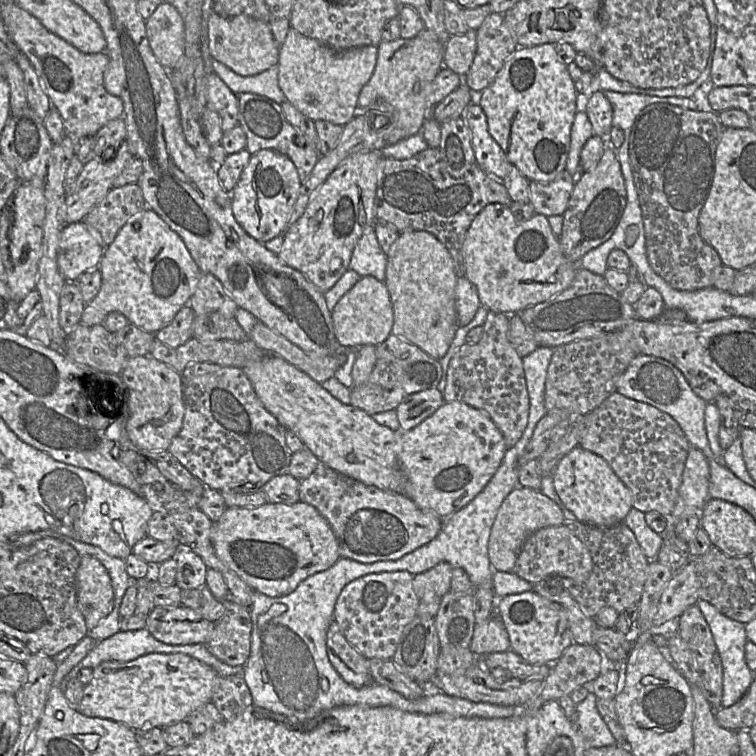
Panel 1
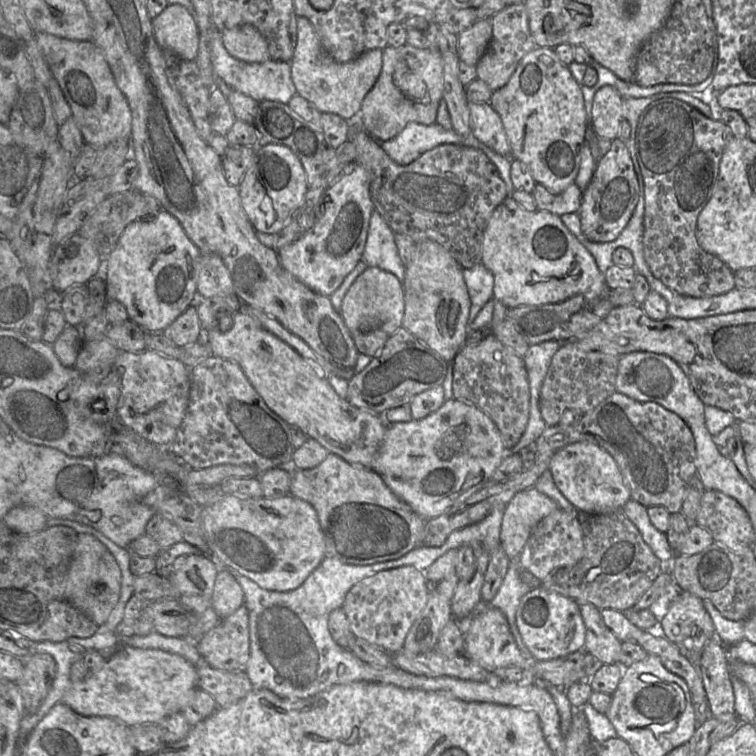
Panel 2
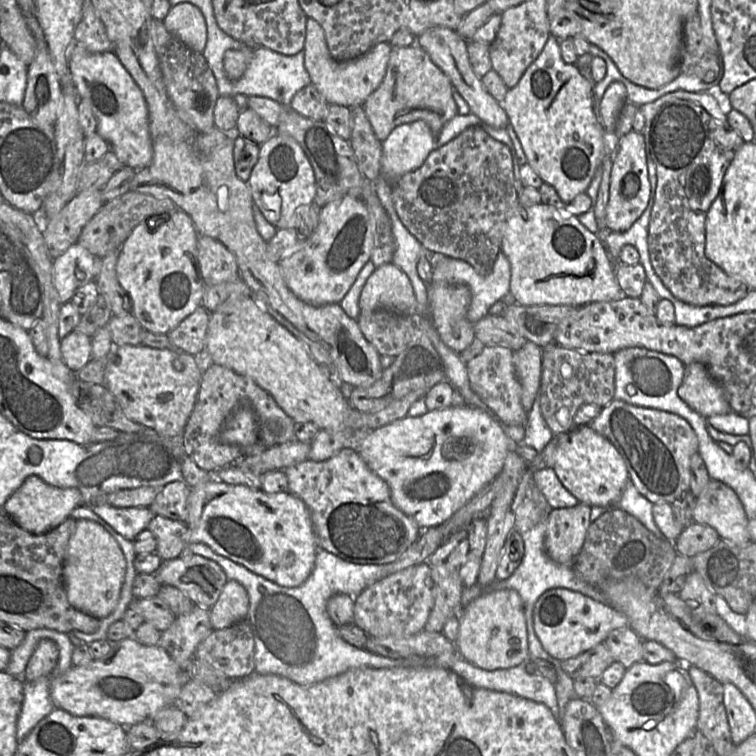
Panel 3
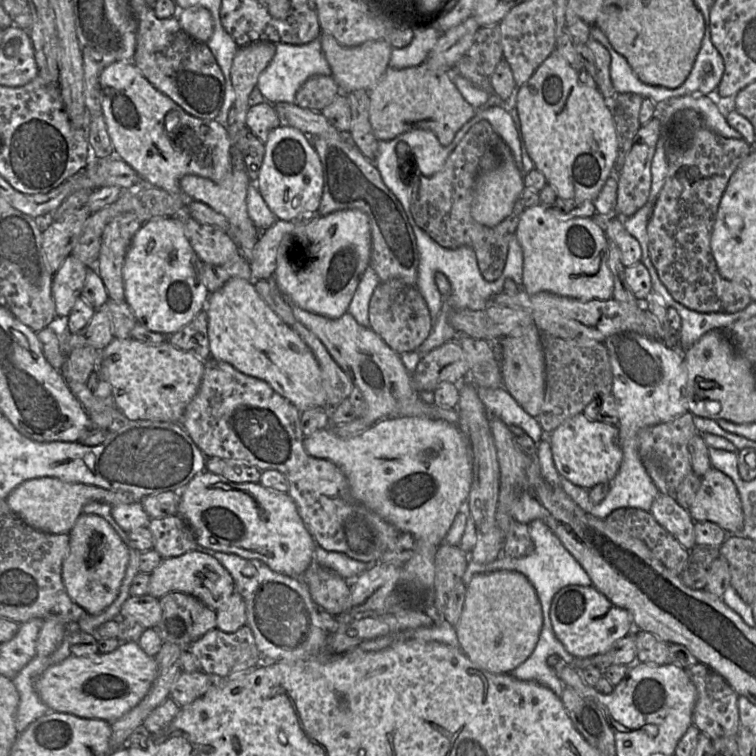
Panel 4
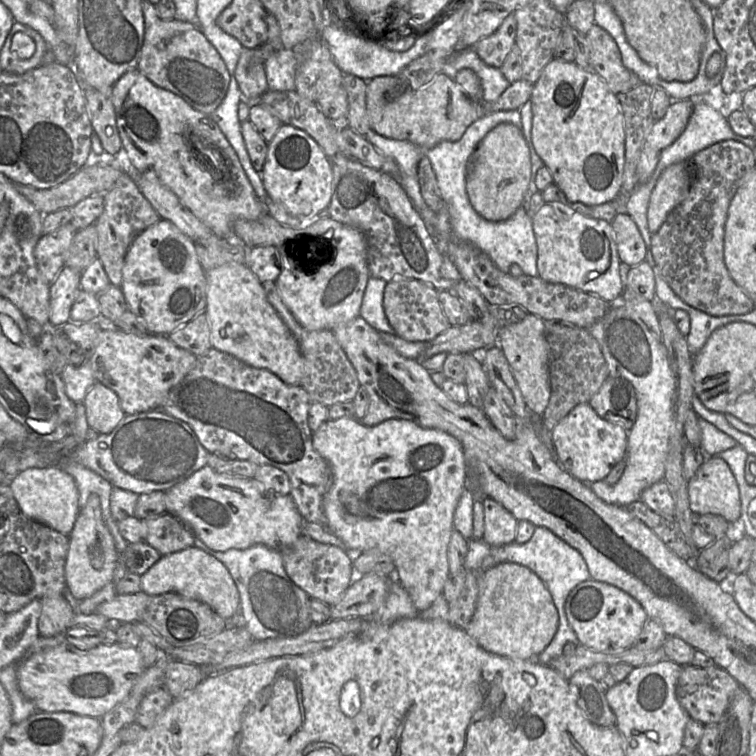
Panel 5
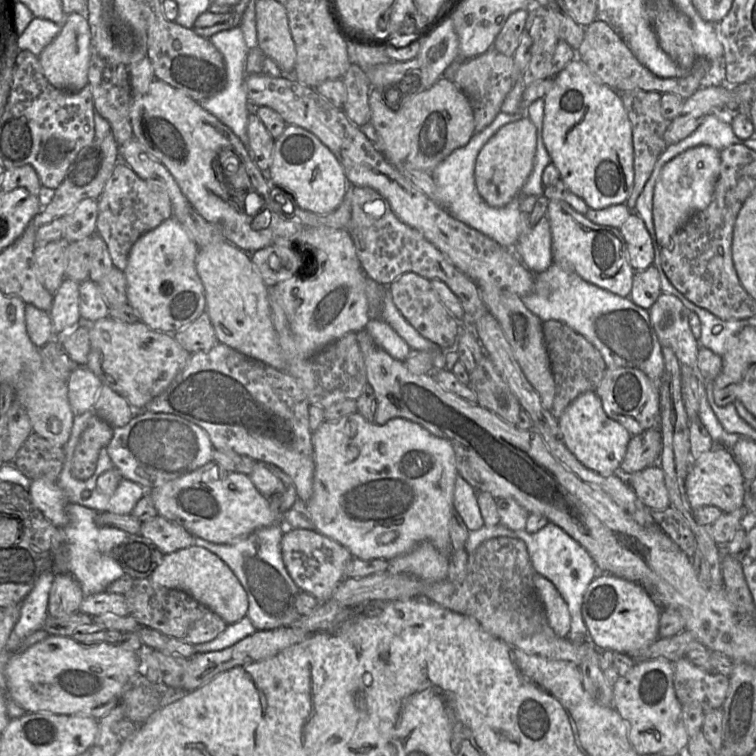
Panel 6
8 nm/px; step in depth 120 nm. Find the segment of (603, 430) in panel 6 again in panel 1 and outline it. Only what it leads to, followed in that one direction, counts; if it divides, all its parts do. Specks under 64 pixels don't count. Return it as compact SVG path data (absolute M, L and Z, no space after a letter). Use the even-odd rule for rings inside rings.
M580 446L561 459L553 478L561 501L575 515L577 521L582 523L599 528L613 527L622 523L633 508L630 489L607 461Z

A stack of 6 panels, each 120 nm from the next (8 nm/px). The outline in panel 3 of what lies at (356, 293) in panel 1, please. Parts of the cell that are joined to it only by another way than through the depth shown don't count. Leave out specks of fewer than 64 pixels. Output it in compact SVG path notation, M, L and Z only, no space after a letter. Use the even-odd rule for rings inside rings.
M393 264L377 267L361 290L359 307L360 311L385 309L416 315L416 301L409 278Z

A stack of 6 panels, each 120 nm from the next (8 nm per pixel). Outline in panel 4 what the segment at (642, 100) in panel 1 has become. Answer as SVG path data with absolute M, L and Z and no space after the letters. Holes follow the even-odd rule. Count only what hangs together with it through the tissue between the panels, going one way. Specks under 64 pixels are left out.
M692 109L659 120L668 169L647 225L652 264L670 295L685 307L702 313L741 311L752 299L747 291L719 274L710 239L728 181L752 147L742 138L724 138L710 130Z

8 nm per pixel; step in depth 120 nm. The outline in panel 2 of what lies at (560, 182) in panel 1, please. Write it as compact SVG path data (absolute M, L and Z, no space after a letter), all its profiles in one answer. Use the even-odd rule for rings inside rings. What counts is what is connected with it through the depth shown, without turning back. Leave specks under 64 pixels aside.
M575 182L557 195L551 194L543 185L536 183L532 195L538 210L557 216L577 213L582 201L582 190Z

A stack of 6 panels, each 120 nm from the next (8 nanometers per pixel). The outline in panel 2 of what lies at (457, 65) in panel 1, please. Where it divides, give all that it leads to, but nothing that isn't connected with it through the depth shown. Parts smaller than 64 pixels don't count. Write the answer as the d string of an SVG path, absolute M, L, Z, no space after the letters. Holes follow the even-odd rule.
M484 18L478 19L469 28L458 34L459 60L466 65L476 66L490 43L492 32L491 18Z

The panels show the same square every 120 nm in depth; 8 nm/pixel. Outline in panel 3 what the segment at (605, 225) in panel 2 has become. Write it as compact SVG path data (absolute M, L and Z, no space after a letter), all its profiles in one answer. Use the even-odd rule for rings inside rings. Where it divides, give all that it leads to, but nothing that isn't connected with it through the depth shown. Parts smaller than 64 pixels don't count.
M631 131L618 142L618 153L613 161L609 200L606 207L606 226L612 232L624 232L643 214L650 199L647 155L641 132Z

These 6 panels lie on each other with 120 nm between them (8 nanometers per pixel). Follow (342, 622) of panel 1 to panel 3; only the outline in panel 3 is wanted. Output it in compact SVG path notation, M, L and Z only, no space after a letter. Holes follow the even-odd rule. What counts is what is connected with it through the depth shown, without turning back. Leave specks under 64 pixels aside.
M424 560L421 564L407 567L377 580L354 597L354 623L368 636L386 637L411 635L424 630L433 604L433 581L430 565Z

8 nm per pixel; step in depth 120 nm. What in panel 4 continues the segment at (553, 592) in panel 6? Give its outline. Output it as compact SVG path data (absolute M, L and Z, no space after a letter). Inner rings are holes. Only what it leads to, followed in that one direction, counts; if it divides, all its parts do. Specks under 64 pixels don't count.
M498 570L471 579L455 629L461 651L473 664L493 674L510 674L531 656L542 627L542 606L528 578L520 572Z

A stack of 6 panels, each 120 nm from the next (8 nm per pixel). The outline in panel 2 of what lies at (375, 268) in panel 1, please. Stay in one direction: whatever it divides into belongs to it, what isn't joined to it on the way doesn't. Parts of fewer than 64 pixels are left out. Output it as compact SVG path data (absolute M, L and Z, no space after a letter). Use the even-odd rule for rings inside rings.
M373 211L361 261L368 267L390 272L402 282L406 266L402 262L394 241L395 233L377 211Z

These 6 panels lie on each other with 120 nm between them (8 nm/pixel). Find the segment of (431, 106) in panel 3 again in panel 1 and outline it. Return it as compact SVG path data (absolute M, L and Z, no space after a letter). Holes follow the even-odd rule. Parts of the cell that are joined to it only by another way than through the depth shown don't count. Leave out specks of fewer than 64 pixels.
M423 29L411 39L396 39L381 42L378 46L375 69L358 97L359 111L366 107L391 113L392 130L387 137L387 146L420 133L428 119L427 97L431 83L443 67L444 45L438 37Z

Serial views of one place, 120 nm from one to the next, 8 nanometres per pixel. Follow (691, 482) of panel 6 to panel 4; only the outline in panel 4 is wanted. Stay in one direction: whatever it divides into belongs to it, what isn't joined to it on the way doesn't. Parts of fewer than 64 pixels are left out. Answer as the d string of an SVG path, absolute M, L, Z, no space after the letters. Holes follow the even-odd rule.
M712 466L700 479L700 488L688 510L694 522L709 521L718 524L728 534L742 534L744 526L743 509L734 482L726 474Z

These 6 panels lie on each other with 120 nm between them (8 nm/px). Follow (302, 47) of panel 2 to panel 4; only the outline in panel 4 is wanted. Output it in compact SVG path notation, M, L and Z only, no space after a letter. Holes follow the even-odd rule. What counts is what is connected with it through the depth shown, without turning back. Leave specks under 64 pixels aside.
M329 33L319 36L322 52L330 66L331 76L339 87L339 92L348 94L355 90L371 90L383 77L389 66L392 46L387 40L368 41L359 46L345 47L340 45Z

